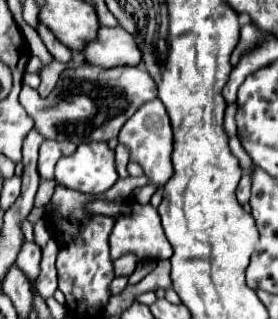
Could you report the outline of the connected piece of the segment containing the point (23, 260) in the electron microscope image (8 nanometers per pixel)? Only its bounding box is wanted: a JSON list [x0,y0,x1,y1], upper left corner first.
[17,241,41,281]

